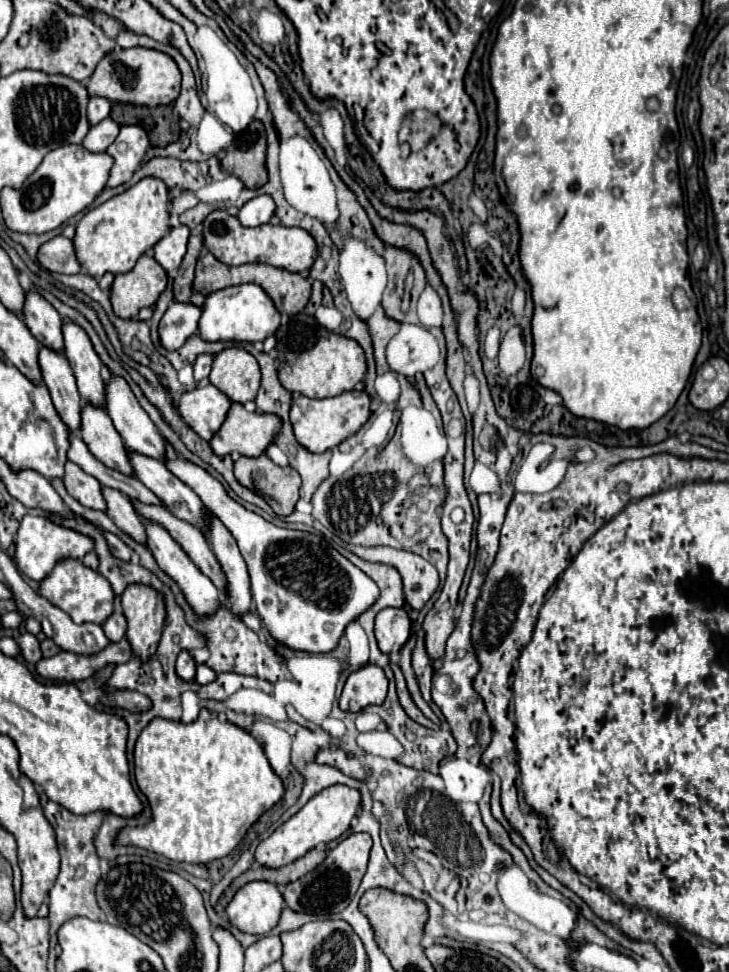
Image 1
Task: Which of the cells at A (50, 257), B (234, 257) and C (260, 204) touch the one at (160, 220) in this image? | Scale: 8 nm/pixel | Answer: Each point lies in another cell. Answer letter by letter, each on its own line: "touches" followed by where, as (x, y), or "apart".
A: touches (77, 256)
B: apart
C: apart

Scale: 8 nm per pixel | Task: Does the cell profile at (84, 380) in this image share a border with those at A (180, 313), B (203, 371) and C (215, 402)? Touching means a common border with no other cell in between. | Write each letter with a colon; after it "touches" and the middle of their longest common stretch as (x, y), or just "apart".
A: apart
B: apart
C: apart

